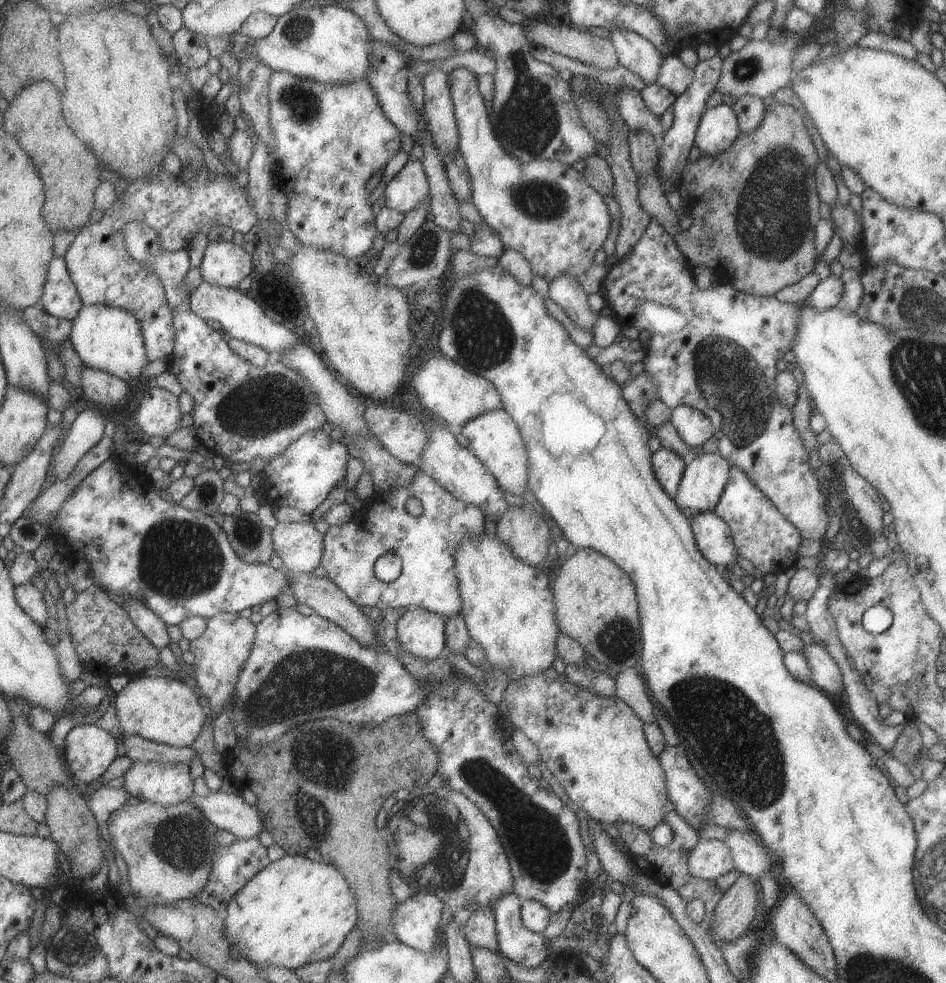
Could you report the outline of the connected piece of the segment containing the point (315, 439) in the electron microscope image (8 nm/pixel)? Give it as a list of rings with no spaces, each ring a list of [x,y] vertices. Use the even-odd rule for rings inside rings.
[[[322,429],[305,432],[295,442],[291,442],[283,452],[265,461],[261,472],[265,474],[259,482],[263,504],[276,509],[279,506],[297,508],[308,515],[325,500],[329,491],[345,480],[345,465],[350,455],[346,445],[333,442]]]

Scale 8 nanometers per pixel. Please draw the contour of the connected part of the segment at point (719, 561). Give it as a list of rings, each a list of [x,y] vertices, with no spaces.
[[[697,512],[690,520],[693,540],[701,556],[717,568],[731,568],[738,552],[735,550],[727,524],[713,512]]]

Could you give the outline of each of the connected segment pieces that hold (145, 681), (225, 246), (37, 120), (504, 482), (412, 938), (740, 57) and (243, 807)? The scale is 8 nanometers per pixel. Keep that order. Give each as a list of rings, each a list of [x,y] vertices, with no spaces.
[[[173,676],[128,677],[128,683],[116,692],[114,708],[122,734],[173,747],[190,747],[209,715],[198,692]]]
[[[212,241],[204,249],[199,269],[202,280],[219,287],[237,288],[251,273],[252,262],[242,246],[231,241]]]
[[[32,81],[21,87],[16,96],[3,110],[3,130],[13,138],[37,169],[43,186],[44,204],[41,206],[41,217],[49,231],[77,231],[86,225],[94,206],[94,191],[105,177],[104,171],[99,171],[98,159],[92,151],[83,145],[77,136],[69,129],[62,116],[61,94],[47,81]]]
[[[490,410],[475,416],[458,428],[468,440],[468,449],[475,455],[475,458],[483,464],[493,475],[502,491],[509,494],[521,494],[527,490],[527,454],[523,438],[517,428],[517,424],[503,410]]]
[[[424,893],[397,902],[390,919],[393,938],[414,950],[431,953],[438,945],[437,926],[442,907],[437,896]]]
[[[780,37],[774,42],[766,39],[748,38],[736,43],[732,52],[722,60],[721,73],[714,90],[730,94],[736,98],[749,94],[764,99],[773,95],[778,89],[788,87],[792,78],[791,62],[798,46],[791,39]]]
[[[210,791],[203,797],[193,794],[189,800],[213,827],[231,833],[236,839],[257,837],[263,829],[264,819],[256,806],[249,806],[235,793]]]

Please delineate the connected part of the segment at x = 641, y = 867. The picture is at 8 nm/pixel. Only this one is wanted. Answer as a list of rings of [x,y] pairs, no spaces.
[[[669,810],[669,812],[664,814],[663,821],[671,827],[673,832],[673,840],[665,847],[656,846],[650,838],[650,832],[642,827],[624,821],[615,825],[617,825],[620,840],[629,850],[629,856],[631,857],[631,862],[635,864],[635,868],[651,881],[659,883],[660,886],[670,887],[676,894],[679,894],[679,897],[685,903],[692,899],[698,899],[704,904],[703,925],[708,925],[712,920],[713,910],[718,904],[723,891],[716,886],[715,882],[694,878],[688,872],[686,859],[695,844],[698,844],[701,840],[699,832],[693,829],[674,810]]]

